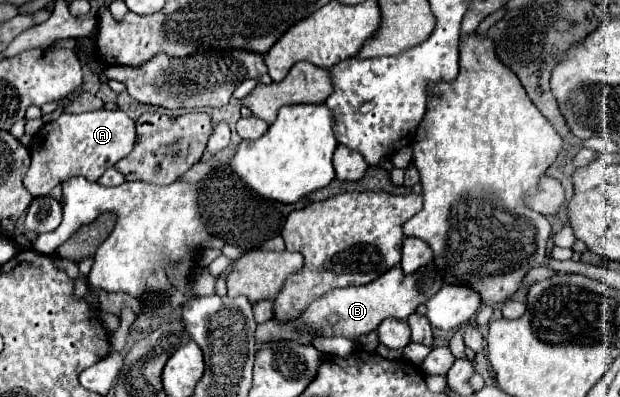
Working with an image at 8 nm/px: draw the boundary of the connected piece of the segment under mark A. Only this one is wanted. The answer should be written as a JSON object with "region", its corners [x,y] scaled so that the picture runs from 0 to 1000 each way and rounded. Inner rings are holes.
{"region":[[[158,277],[145,287],[100,287],[94,302],[84,307],[87,332],[81,327],[81,383],[71,383],[71,408],[55,408],[45,423],[45,438],[39,448],[39,469],[52,494],[77,494],[81,479],[103,453],[116,443],[135,443],[139,453],[155,458],[165,433],[177,418],[184,418],[190,403],[197,403],[216,368],[219,327],[216,302],[203,292],[197,277]],[[132,353],[132,368],[129,368]],[[81,403],[87,403],[87,423],[61,423],[61,413],[74,418]]]}

